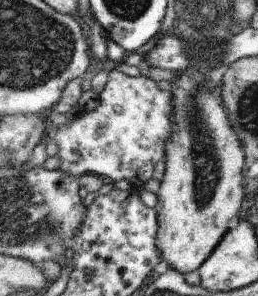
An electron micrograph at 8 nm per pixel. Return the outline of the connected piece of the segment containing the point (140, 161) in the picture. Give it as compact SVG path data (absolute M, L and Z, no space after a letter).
M113 66L109 80L100 93L96 110L80 108L76 118L72 122L68 122L66 126L49 127L50 138L58 145L57 155L61 160L58 169L74 178L93 174L110 182L127 180L137 189L142 184L150 182L158 162L166 160L166 140L170 140L170 136L174 132L174 112L176 110L174 110L172 91L164 92L156 80L150 80L150 78L146 78L146 75L143 77L127 76Z

